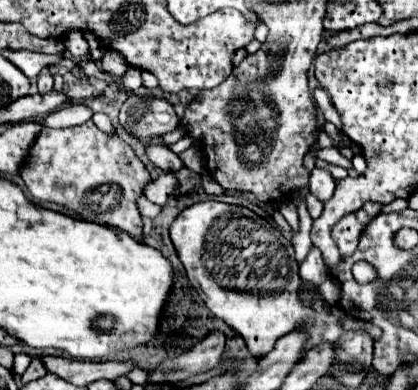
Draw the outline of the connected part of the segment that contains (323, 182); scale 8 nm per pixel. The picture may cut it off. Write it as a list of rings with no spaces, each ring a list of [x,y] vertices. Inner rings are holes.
[[[314,167],[310,171],[310,183],[308,183],[308,191],[312,195],[316,195],[320,201],[328,201],[334,193],[334,187],[336,187],[336,181],[332,179],[330,171],[326,169],[318,169]]]

